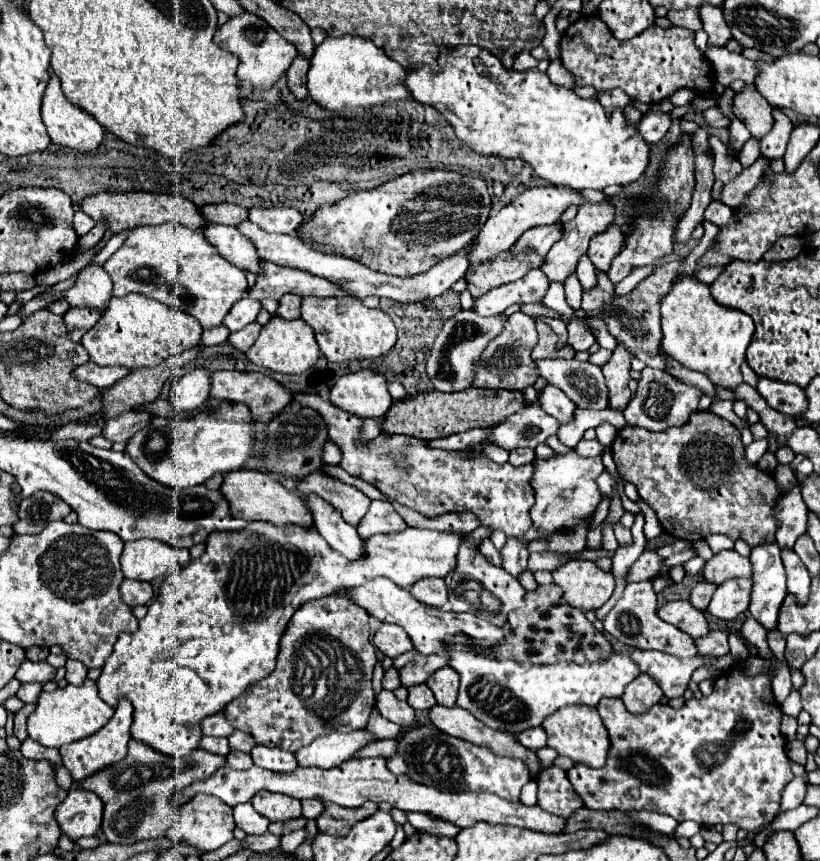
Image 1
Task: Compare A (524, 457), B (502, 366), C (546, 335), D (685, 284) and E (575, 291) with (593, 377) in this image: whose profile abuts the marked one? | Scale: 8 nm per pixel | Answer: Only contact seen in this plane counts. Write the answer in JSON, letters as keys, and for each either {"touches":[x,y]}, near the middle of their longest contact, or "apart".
{"A":"apart","B":{"touches":[536,368]},"C":{"touches":[554,358]},"D":"apart","E":"apart"}

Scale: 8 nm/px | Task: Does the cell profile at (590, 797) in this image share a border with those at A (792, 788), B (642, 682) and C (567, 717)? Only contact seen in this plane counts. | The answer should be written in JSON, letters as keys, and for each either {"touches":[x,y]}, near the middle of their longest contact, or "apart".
{"A":{"touches":[781,791]},"B":{"touches":[632,711]},"C":{"touches":[609,741]}}

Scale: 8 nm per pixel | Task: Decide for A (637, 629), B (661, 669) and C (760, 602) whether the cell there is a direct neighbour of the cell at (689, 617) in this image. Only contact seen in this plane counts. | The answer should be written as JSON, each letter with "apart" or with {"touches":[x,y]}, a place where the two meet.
{"A":{"touches":[673,624]},"B":"apart","C":"apart"}

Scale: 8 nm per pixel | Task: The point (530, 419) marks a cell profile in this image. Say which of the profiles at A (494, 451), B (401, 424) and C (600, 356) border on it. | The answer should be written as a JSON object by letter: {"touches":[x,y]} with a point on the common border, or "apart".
{"A":{"touches":[497,445]},"B":{"touches":[510,415]},"C":"apart"}

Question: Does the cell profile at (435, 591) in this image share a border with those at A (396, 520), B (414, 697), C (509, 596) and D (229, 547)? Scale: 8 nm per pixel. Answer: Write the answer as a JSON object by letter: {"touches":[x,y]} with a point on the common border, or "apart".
{"A":"apart","B":"apart","C":{"touches":[447,591]},"D":{"touches":[425,577]}}

